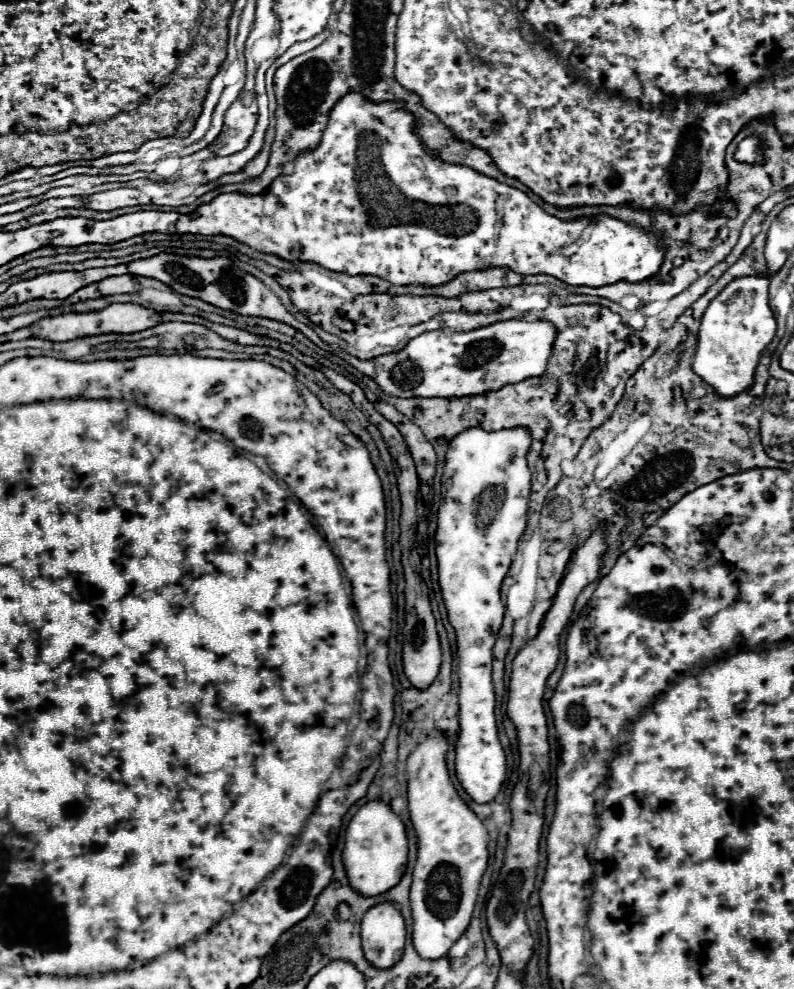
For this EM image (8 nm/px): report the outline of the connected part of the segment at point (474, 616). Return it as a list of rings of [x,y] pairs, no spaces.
[[[525,426],[485,432],[483,428],[467,428],[453,436],[447,448],[447,462],[443,470],[443,498],[437,512],[439,524],[435,534],[435,554],[439,562],[439,586],[449,612],[449,620],[457,632],[459,654],[459,740],[455,746],[455,770],[461,786],[475,802],[493,802],[507,776],[505,750],[497,736],[495,722],[495,690],[491,682],[493,644],[497,640],[505,606],[501,602],[501,582],[507,576],[511,560],[517,552],[517,542],[527,526],[531,470],[527,466],[527,452],[531,446],[531,432]]]

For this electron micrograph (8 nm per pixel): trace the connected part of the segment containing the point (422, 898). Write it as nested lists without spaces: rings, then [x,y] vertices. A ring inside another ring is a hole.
[[[437,732],[437,734],[427,736],[423,742],[419,742],[417,748],[407,758],[409,816],[411,816],[411,822],[413,822],[413,826],[417,830],[417,838],[419,838],[417,864],[413,870],[413,884],[411,884],[413,946],[419,952],[419,956],[427,958],[427,960],[437,960],[437,958],[445,956],[449,952],[449,948],[453,946],[453,942],[467,930],[473,908],[475,908],[479,882],[481,882],[483,872],[487,870],[487,860],[489,860],[489,852],[487,852],[489,832],[483,826],[483,822],[477,818],[477,814],[457,794],[457,790],[451,782],[449,770],[447,770],[447,762],[445,762],[447,748],[449,748],[449,744],[447,744],[445,734]],[[439,884],[445,884],[451,890],[451,898],[445,902],[433,898],[433,890]]]

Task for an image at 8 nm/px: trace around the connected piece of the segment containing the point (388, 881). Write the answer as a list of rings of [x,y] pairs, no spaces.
[[[369,800],[359,808],[359,812],[351,818],[345,834],[345,850],[343,864],[349,876],[351,886],[363,896],[377,896],[393,888],[407,866],[407,832],[401,816],[393,812],[393,808],[381,800]]]

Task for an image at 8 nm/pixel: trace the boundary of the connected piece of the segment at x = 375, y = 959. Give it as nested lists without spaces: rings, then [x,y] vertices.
[[[393,902],[369,908],[361,922],[365,958],[377,968],[391,968],[403,956],[405,918]]]

